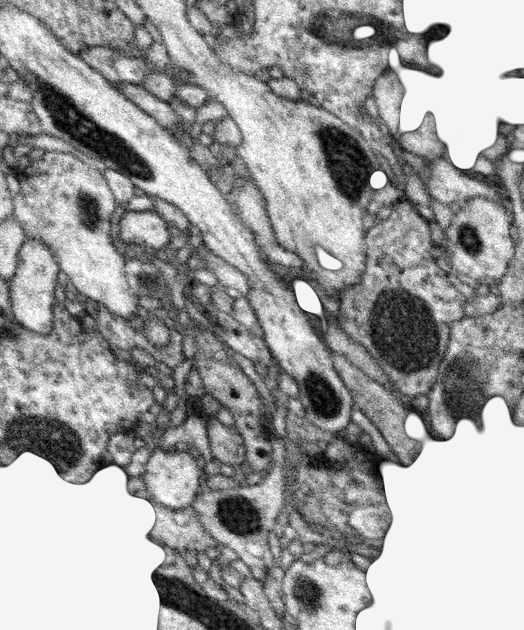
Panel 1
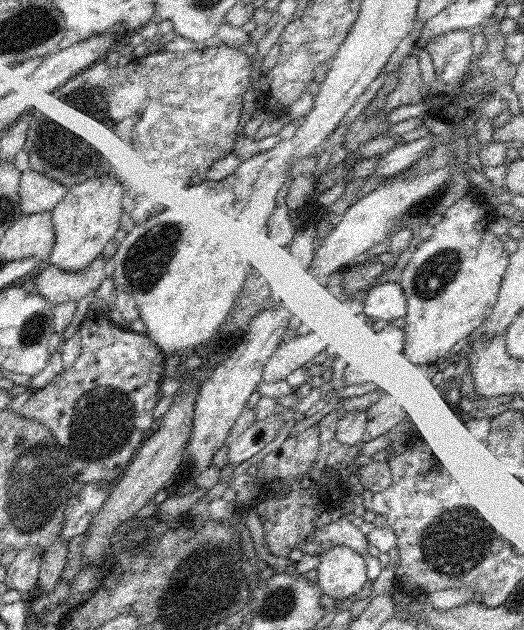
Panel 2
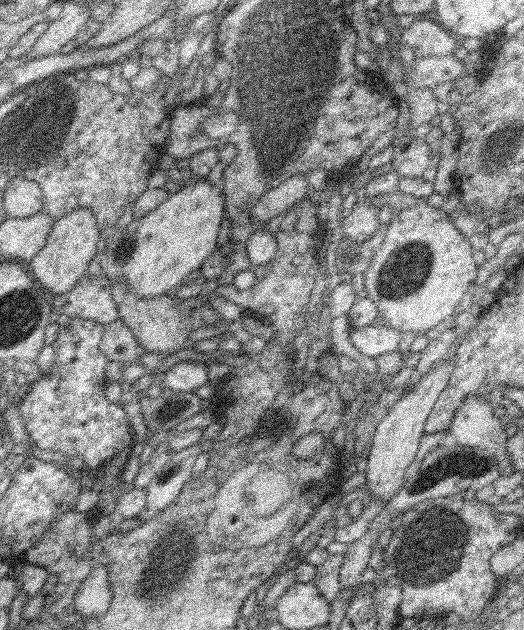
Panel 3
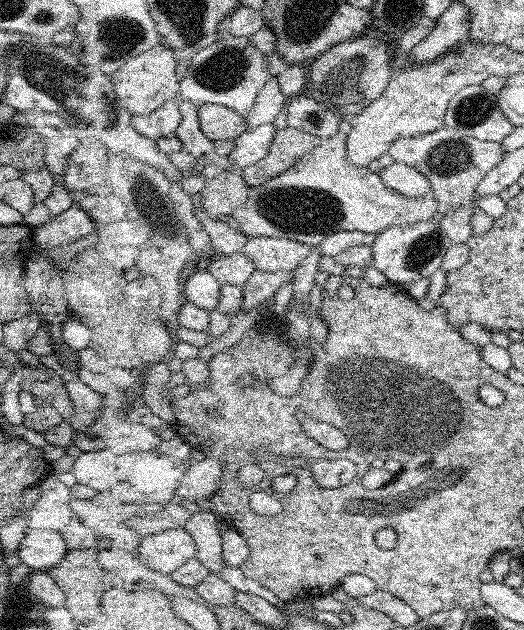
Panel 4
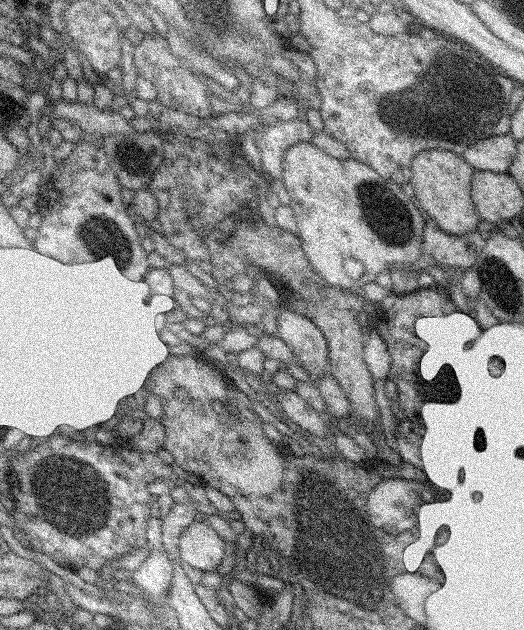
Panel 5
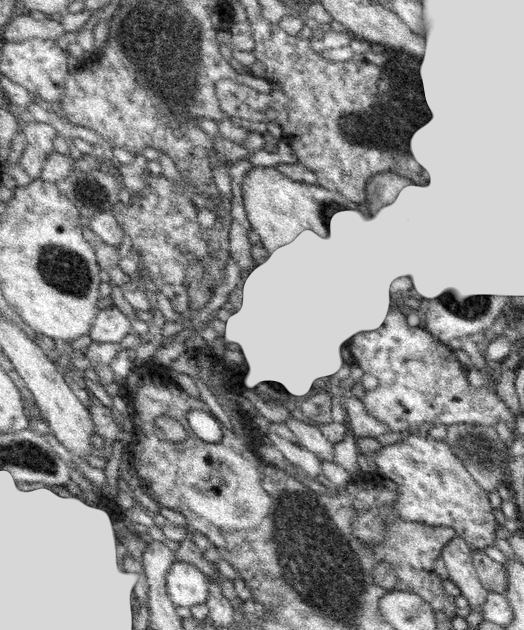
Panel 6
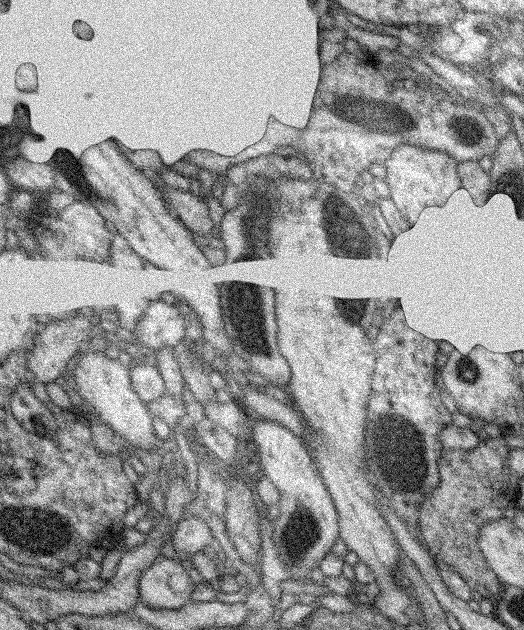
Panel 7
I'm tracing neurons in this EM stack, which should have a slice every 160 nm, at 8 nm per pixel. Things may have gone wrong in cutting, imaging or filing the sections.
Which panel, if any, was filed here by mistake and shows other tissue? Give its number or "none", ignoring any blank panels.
4

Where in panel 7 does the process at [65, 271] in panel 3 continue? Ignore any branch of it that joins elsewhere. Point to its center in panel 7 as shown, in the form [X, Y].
[423, 184]

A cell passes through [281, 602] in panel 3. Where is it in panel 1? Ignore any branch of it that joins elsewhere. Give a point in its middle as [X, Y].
[173, 478]

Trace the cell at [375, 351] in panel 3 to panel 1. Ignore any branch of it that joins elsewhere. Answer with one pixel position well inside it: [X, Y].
[149, 230]

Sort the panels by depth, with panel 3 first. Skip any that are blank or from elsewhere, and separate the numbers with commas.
3, 6, 5, 2, 1, 7

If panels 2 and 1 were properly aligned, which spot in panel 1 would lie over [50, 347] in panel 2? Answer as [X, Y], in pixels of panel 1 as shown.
[455, 251]

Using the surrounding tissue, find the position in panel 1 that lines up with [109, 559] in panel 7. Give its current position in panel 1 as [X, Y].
[122, 453]

